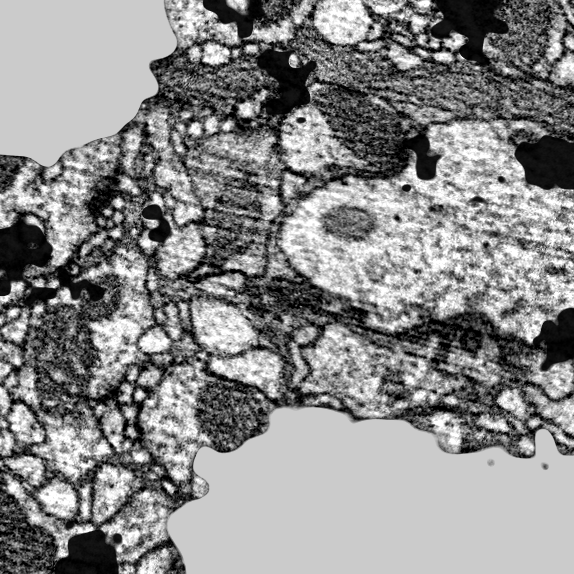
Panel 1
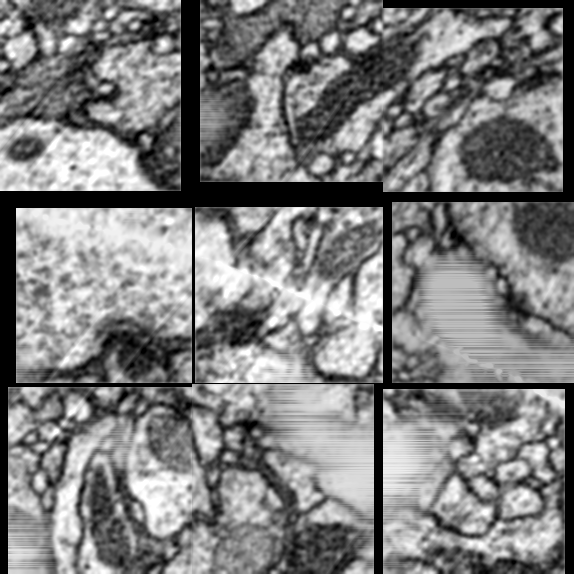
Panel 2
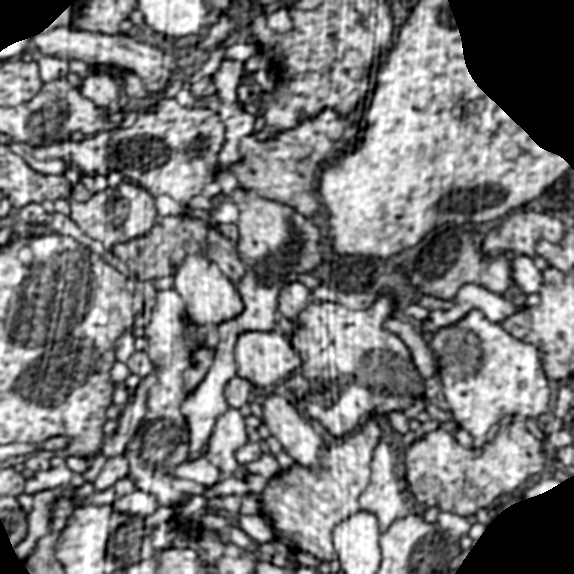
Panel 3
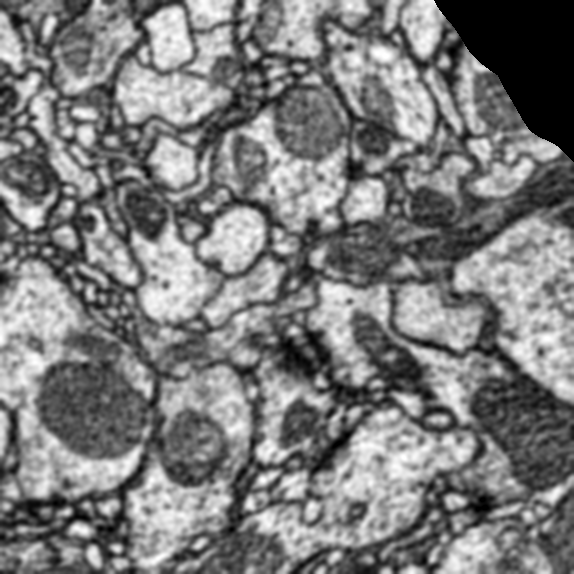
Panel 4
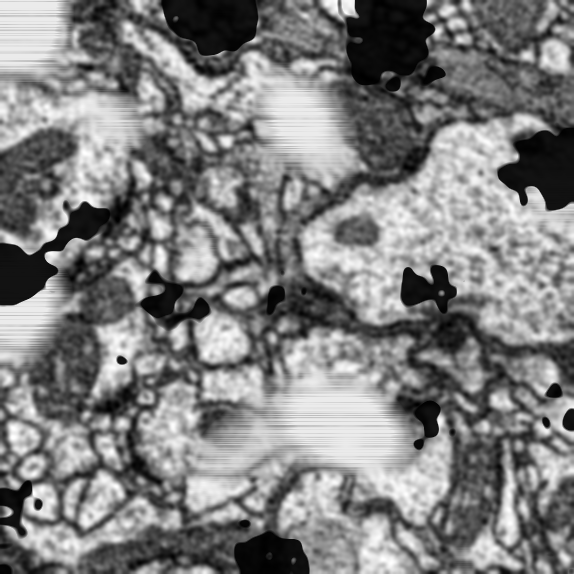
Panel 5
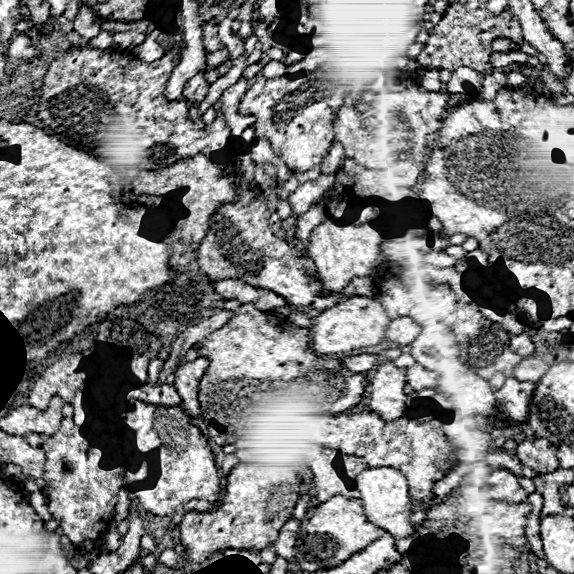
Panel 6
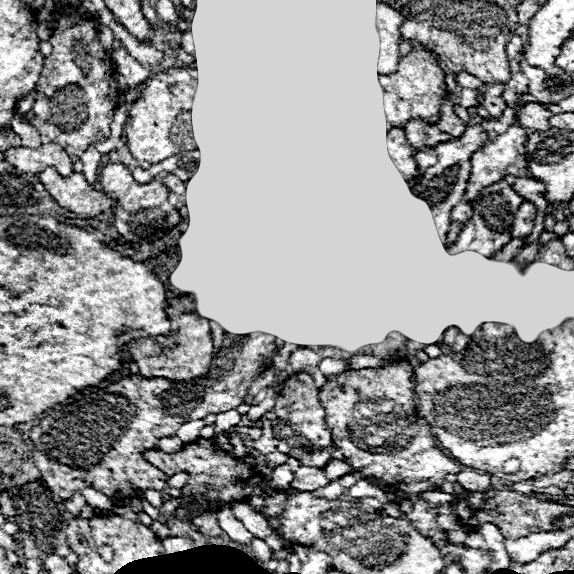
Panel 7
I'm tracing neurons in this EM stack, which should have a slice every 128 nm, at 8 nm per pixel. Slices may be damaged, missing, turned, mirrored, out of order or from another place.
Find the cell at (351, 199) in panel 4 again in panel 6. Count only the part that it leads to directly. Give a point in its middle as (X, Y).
(186, 378)

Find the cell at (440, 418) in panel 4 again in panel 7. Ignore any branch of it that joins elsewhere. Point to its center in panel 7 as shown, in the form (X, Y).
(170, 444)

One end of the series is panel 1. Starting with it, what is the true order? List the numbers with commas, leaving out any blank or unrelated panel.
1, 5, 2, 3, 6, 7, 4

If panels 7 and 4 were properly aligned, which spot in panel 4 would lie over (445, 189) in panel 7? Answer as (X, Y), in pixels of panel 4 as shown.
(134, 205)

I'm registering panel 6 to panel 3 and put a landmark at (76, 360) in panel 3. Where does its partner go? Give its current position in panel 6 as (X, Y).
(529, 237)

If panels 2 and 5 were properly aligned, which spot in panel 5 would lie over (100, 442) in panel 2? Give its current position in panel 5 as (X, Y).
(476, 438)

